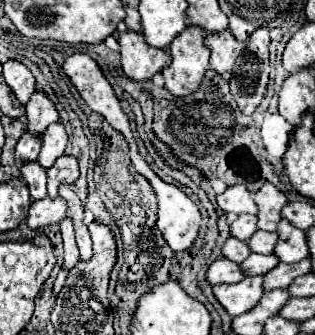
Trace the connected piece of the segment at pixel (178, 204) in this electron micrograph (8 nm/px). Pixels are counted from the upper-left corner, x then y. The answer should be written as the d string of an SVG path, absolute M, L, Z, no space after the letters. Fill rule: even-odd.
M138 151L130 153L130 161L132 167L142 173L142 177L146 177L146 181L150 183L156 199L158 199L158 211L156 211L156 227L160 229L162 237L166 239L166 243L170 245L172 251L184 251L190 249L194 239L198 237L198 225L200 225L200 207L198 203L194 203L184 191L180 191L176 185L168 185L164 183L160 177L156 177L156 173L148 167L148 163L140 157Z

